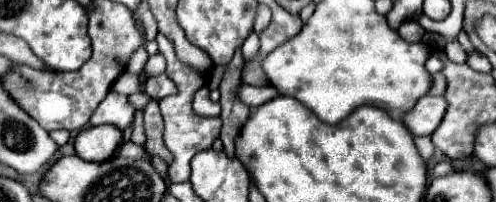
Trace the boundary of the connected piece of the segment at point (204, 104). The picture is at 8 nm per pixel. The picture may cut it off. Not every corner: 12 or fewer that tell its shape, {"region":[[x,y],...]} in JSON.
{"region":[[198,89],[192,97],[198,115],[220,115],[220,103],[212,103],[210,89]]}

